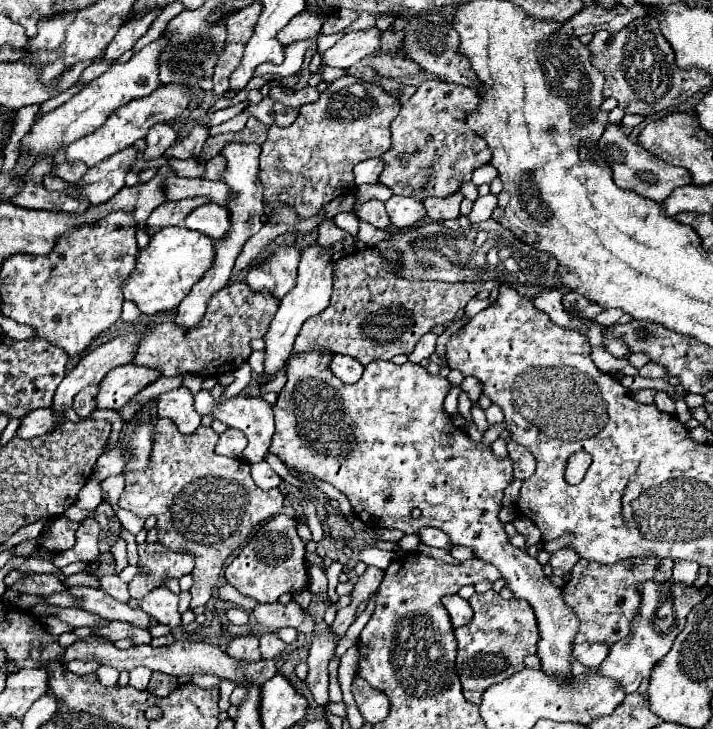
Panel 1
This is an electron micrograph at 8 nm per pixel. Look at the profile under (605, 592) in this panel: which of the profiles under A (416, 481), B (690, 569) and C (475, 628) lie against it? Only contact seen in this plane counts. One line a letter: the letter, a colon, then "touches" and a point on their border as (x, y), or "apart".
A: touches (573, 611)
B: touches (672, 569)
C: apart

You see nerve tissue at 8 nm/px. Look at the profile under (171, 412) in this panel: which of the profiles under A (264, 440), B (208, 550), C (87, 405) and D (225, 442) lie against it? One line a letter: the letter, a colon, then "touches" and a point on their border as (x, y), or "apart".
A: touches (194, 407)
B: touches (177, 426)
C: apart
D: apart

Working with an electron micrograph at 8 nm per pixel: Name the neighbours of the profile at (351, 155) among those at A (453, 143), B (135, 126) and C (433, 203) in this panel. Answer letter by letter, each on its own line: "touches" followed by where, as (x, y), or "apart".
A: touches (390, 131)
B: apart
C: apart

